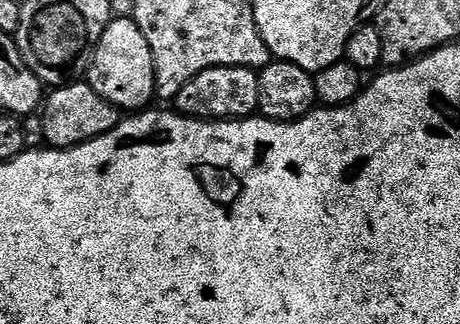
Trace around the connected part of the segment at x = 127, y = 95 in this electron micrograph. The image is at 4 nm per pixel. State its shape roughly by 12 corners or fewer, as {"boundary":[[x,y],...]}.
{"boundary":[[114,18],[86,83],[128,114],[156,96],[150,42]]}

